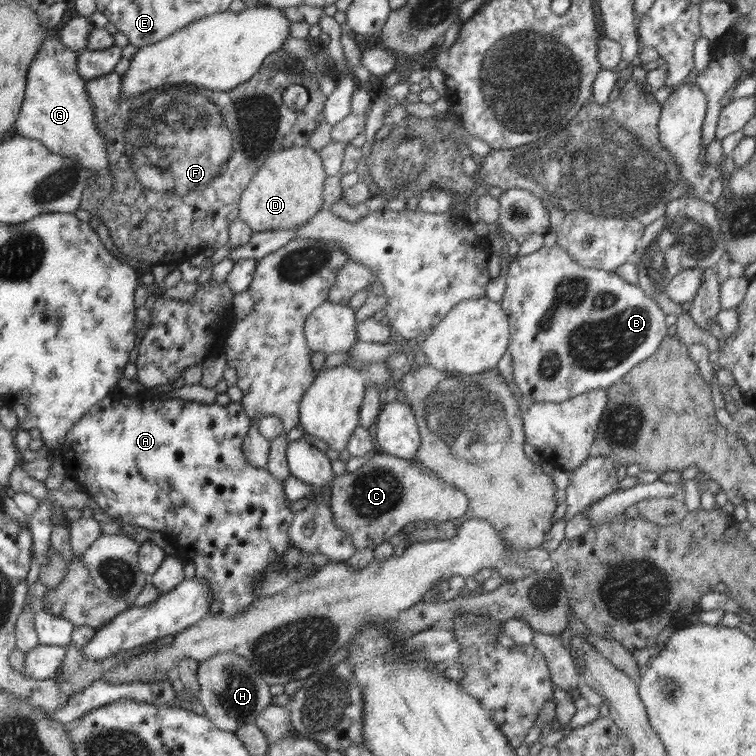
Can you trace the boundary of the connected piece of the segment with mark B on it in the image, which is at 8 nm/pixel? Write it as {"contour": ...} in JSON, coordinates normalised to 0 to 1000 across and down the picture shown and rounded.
{"contour":[[[717,325],[714,331],[704,333],[704,336],[683,337],[673,349],[672,361],[665,369],[668,372],[668,388],[661,402],[667,413],[671,414],[673,423],[675,447],[671,463],[679,474],[679,501],[689,516],[689,521],[702,524],[713,530],[739,533],[778,517],[802,516],[806,511],[823,503],[825,496],[829,496],[844,480],[860,474],[884,439],[881,415],[870,406],[868,397],[857,386],[856,378],[833,376],[813,360],[775,354],[772,351],[757,344],[751,333],[747,333],[742,327],[722,328]]]}

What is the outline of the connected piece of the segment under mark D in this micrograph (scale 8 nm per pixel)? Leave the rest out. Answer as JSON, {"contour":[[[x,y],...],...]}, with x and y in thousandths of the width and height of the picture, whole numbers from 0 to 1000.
{"contour":[[[386,193],[361,201],[321,251],[316,267],[316,290],[335,307],[386,304],[405,296],[429,269],[430,222],[419,198]]]}

